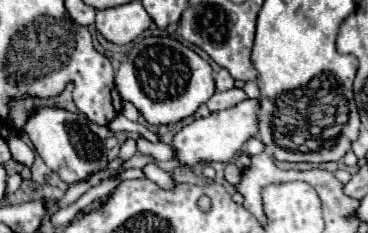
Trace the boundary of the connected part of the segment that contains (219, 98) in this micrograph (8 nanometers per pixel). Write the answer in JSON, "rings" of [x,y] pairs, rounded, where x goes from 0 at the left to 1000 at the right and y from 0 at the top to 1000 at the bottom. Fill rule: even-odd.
{"rings":[[[620,382],[620,391],[587,391],[571,425],[565,425],[565,468],[571,476],[603,476],[603,468],[620,468],[620,459],[636,459],[641,442],[663,433],[668,425],[668,399],[658,382]]]}

